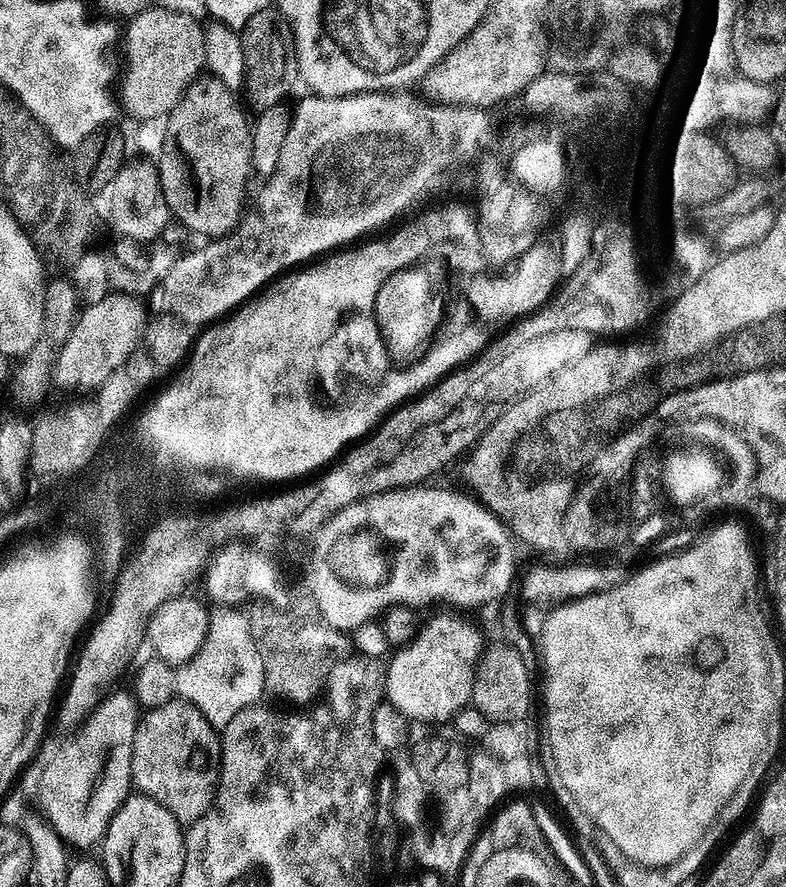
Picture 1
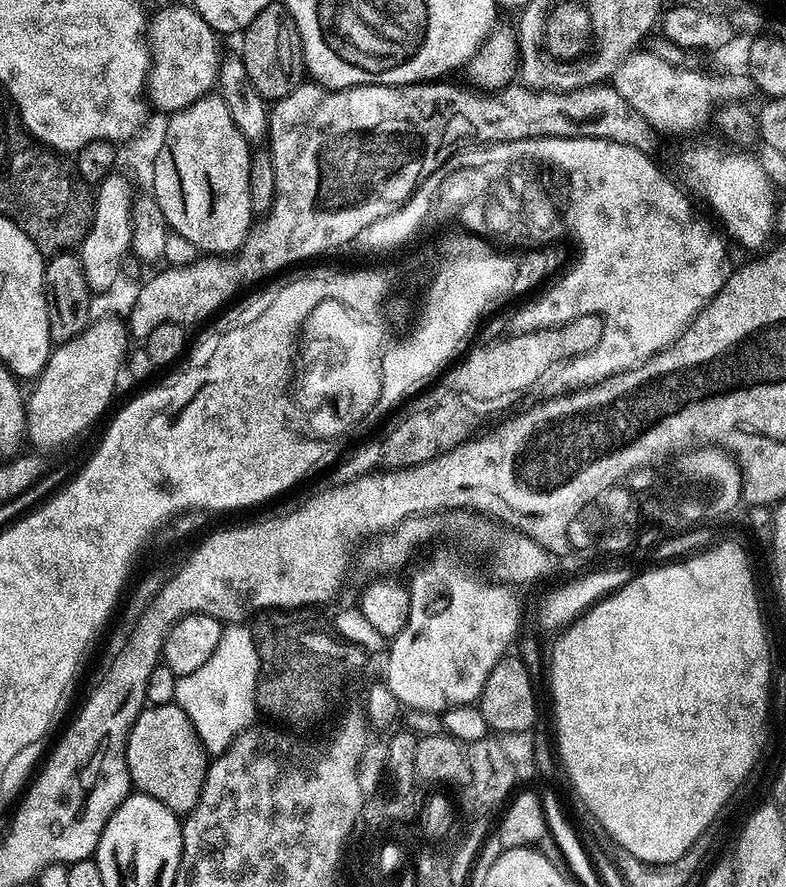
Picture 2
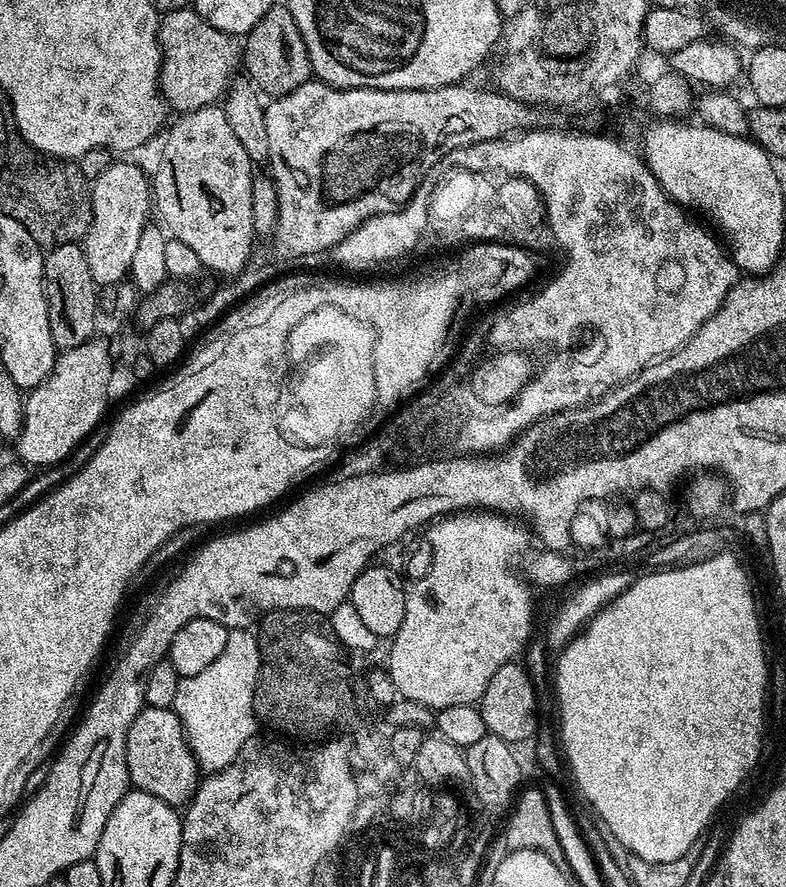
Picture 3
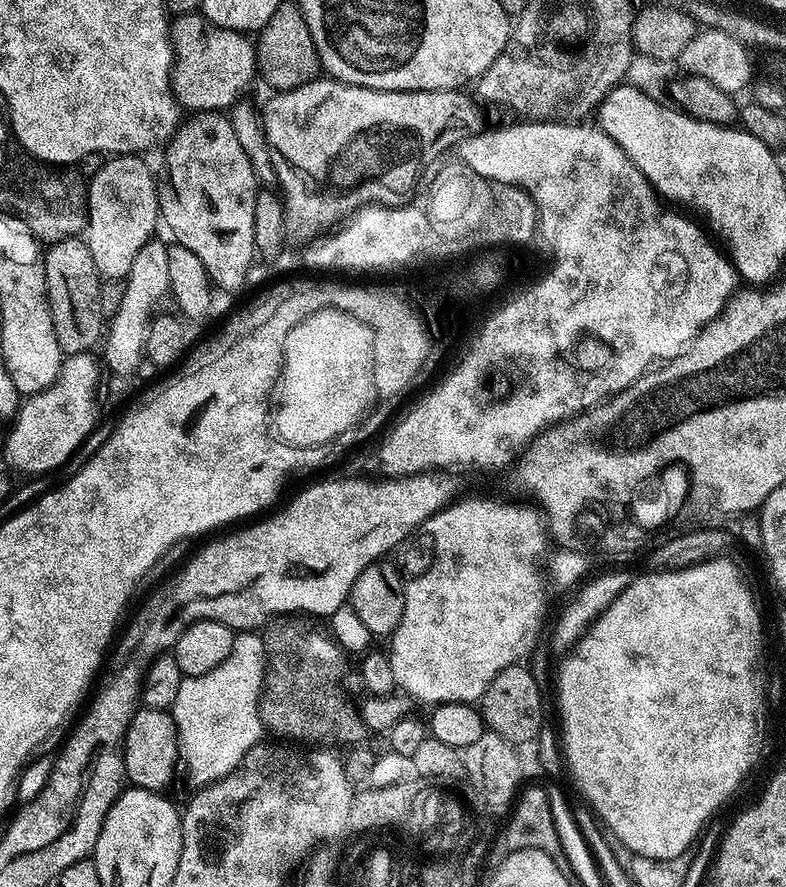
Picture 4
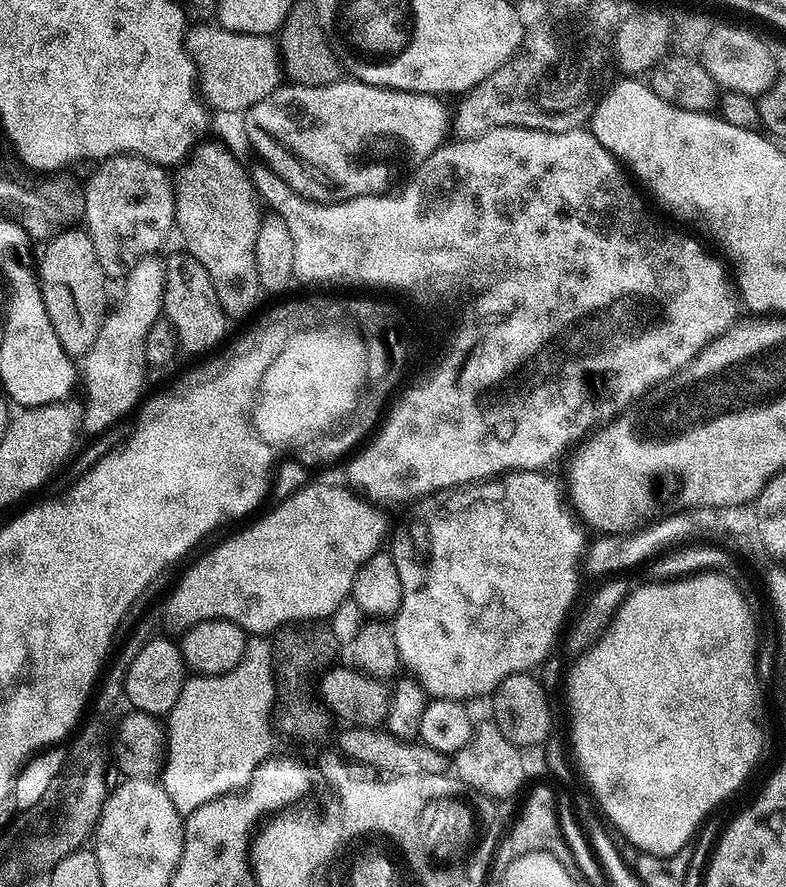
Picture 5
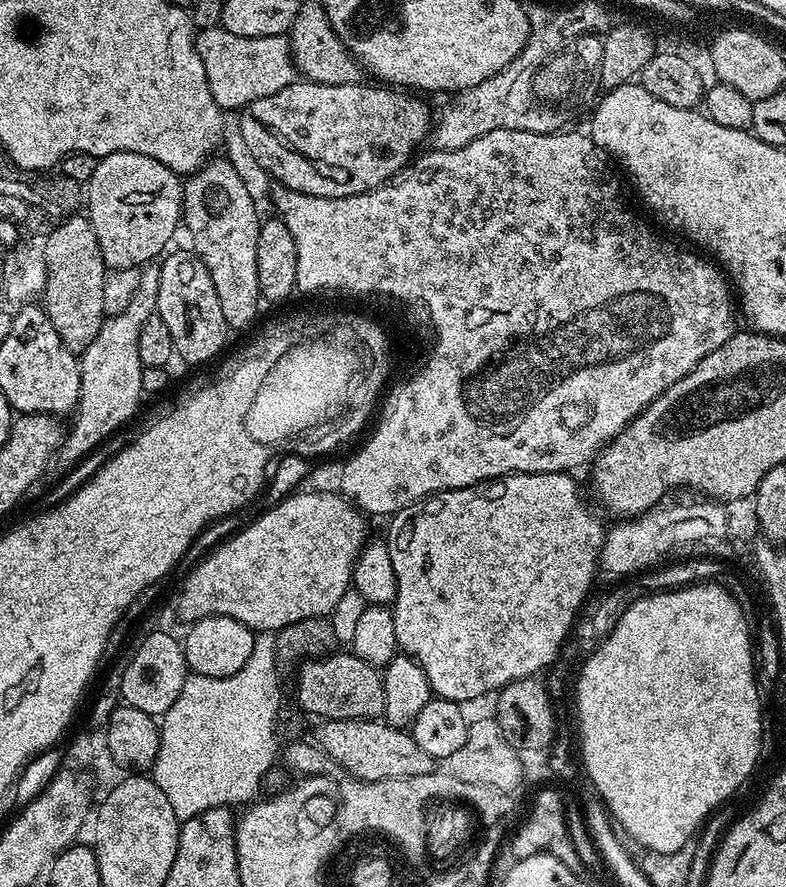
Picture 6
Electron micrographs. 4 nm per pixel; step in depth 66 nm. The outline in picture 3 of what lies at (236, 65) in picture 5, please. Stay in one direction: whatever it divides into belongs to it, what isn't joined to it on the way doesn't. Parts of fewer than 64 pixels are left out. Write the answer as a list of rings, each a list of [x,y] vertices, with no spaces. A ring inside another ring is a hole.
[[[191,7],[163,13],[160,21],[160,95],[177,113],[193,112],[215,105],[227,93],[233,83],[232,71],[236,64],[238,68],[238,48],[232,44],[235,44],[233,37],[210,26],[210,22],[206,22]]]

